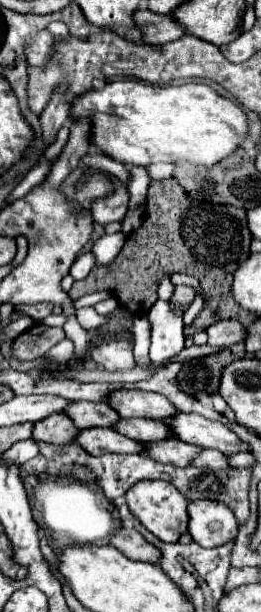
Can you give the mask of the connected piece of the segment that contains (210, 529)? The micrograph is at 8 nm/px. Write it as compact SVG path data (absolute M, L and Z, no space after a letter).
M192 501L188 505L188 533L202 547L218 547L236 539L238 521L218 501Z

